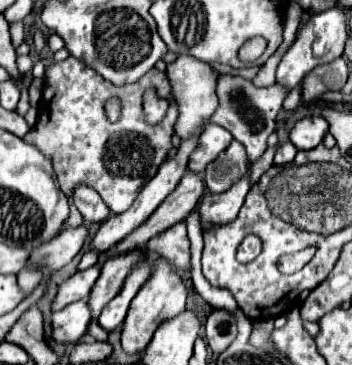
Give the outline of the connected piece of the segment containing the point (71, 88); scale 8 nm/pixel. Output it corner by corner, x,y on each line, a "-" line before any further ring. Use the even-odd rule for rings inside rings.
76,57
48,61
38,109
38,121
24,135
24,141
36,145
54,163
60,189
70,201
70,215
64,221
64,227
76,227
82,219
72,199
76,185
86,185
98,191
112,213
126,211
134,203
136,193
140,193
140,189
152,177
152,171
156,171
166,159
168,149
172,147
170,137
174,133
174,123
178,119
178,103
172,97
172,87
166,73
150,69
136,83
114,87
-
148,87
156,87
158,95
170,103
164,121
156,127
144,123
142,93
-
114,95
122,101
122,119
118,123
110,123
104,115
104,101

